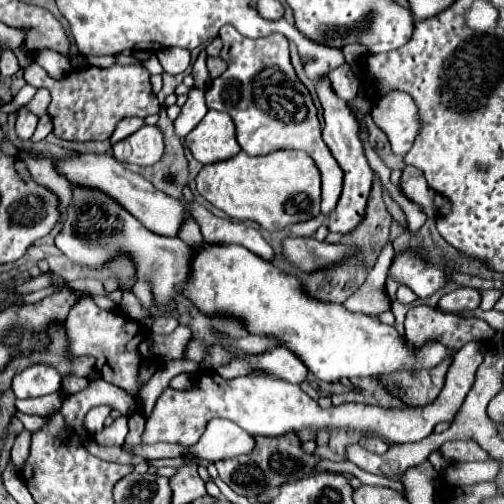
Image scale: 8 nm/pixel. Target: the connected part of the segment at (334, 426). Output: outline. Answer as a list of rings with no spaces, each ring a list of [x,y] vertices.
[[[468,341],[456,355],[454,365],[446,373],[446,385],[442,393],[424,407],[378,407],[362,403],[342,403],[338,407],[322,409],[312,397],[308,397],[298,385],[280,381],[276,377],[264,375],[246,375],[224,379],[214,371],[198,373],[196,383],[190,389],[178,391],[168,387],[156,401],[154,411],[146,419],[142,433],[142,443],[178,443],[178,445],[196,445],[204,425],[212,417],[224,417],[238,423],[252,437],[282,437],[288,433],[298,433],[308,429],[318,431],[360,431],[364,435],[384,437],[392,443],[410,443],[428,437],[434,431],[434,425],[440,421],[452,421],[460,409],[468,389],[474,383],[474,373],[482,363],[486,347],[482,341]]]

